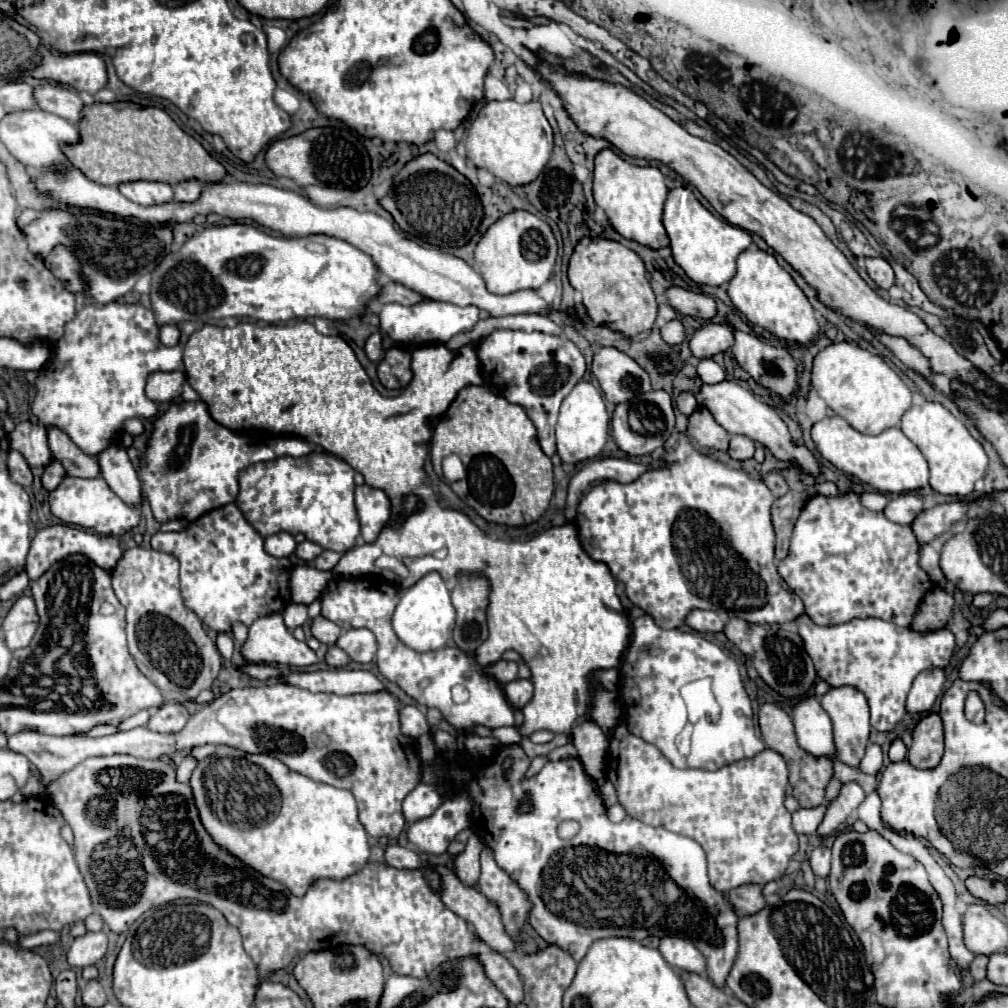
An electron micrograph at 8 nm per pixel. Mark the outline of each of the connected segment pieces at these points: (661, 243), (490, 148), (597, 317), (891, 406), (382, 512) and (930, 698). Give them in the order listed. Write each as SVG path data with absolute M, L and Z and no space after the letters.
M607 148L599 152L599 156L595 158L595 180L593 180L595 204L605 210L609 224L623 238L635 240L653 250L665 248L669 246L669 238L663 228L661 214L663 214L663 204L669 190L663 180L665 176L659 172L659 168L629 164L621 156L617 156L613 150Z
M515 100L487 102L467 134L467 158L477 166L489 170L509 186L529 184L543 172L553 152L553 130L543 116L537 100L519 104Z
M583 238L571 256L568 279L575 290L583 294L583 306L595 324L607 324L613 332L635 336L653 328L657 318L655 294L645 278L643 260L629 248L613 240Z
M849 342L829 344L813 358L811 386L837 416L845 418L861 434L879 434L899 426L901 416L911 406L911 390L885 360Z
M367 484L357 486L355 504L361 518L361 536L365 542L375 542L379 532L391 520L391 498Z
M931 668L927 672L921 672L913 686L911 692L907 696L907 712L909 714L927 714L937 696L943 692L943 684L945 684L945 674L941 668Z

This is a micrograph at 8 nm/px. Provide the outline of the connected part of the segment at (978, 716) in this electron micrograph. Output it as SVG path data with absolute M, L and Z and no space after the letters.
M971 692L965 700L965 716L967 720L971 722L981 722L983 716L985 716L985 708L983 708L983 702L979 700L977 692Z

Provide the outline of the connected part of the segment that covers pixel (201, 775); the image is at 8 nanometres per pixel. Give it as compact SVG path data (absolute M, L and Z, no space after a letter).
M217 746L211 760L199 762L189 780L195 806L199 808L199 816L207 832L211 832L211 838L221 848L227 848L233 856L239 856L239 860L243 860L247 866L255 868L267 878L279 880L295 896L303 896L303 892L307 892L315 880L345 880L367 864L371 850L367 832L357 818L357 804L351 792L291 772L281 760L269 754L245 754L231 746Z

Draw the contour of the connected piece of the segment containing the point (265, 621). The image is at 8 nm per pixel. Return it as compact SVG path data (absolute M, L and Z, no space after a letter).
M283 610L261 616L251 624L249 638L243 644L245 662L279 662L291 668L303 668L317 664L317 654L305 644L293 638L283 624Z

